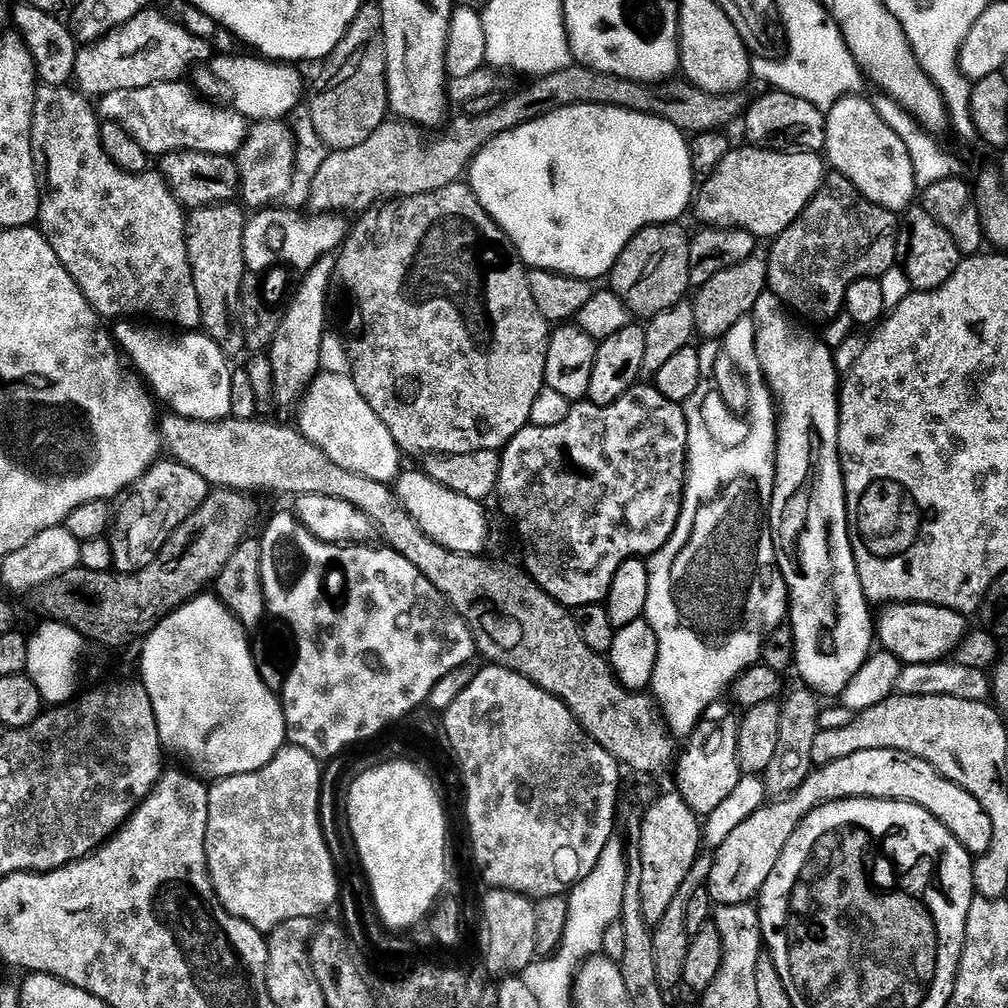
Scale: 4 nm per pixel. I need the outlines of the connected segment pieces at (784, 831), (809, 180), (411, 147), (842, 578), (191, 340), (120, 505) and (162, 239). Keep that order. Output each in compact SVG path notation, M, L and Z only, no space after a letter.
M859 750L858 753L851 754L848 758L841 758L828 765L817 767L806 778L806 782L802 782L802 786L798 786L798 790L789 792L783 798L776 798L765 803L756 813L746 818L740 826L735 827L726 842L714 849L710 878L706 885L713 905L753 903L759 897L762 886L766 886L766 878L770 878L770 874L776 872L778 858L782 854L782 850L786 850L786 842L790 842L790 834L794 834L794 830L798 830L800 823L814 809L820 807L821 804L829 804L835 800L858 800L861 798L910 802L914 806L926 810L938 822L942 822L942 826L946 826L946 830L950 830L950 834L954 834L954 838L958 838L958 842L973 858L984 856L986 850L990 850L990 842L994 842L994 822L990 822L990 814L986 814L982 802L978 802L978 798L974 798L974 795L968 793L962 786L958 786L952 780L947 780L934 766L930 766L930 762L898 750Z
M755 146L733 147L722 166L699 185L694 212L701 225L741 228L758 238L781 236L806 210L826 179L826 160L819 152L773 152Z
M573 62L566 70L558 70L554 74L533 79L529 84L532 84L529 88L524 88L513 96L505 95L500 104L494 106L494 110L489 110L487 114L477 116L459 114L460 116L454 117L452 121L449 119L439 130L425 130L419 124L399 118L389 118L382 126L378 126L378 130L374 130L374 134L370 134L370 138L366 138L366 142L361 142L358 146L350 146L350 150L329 151L326 162L319 167L318 174L314 177L307 207L313 208L312 212L316 214L349 214L348 212L363 214L381 202L442 190L442 186L457 183L463 177L460 175L463 172L465 175L469 171L472 161L494 138L510 130L518 130L518 126L526 126L526 122L534 122L546 114L554 114L554 110L562 110L570 106L606 106L647 116L657 116L670 122L678 131L685 134L727 129L727 124L732 124L735 120L737 123L746 111L746 101L744 102L740 94L710 94L683 78L669 78L659 80L656 84L647 84L586 68L579 62Z
M766 290L762 298L754 306L751 319L756 321L756 353L760 359L760 365L764 371L764 378L772 390L775 403L778 405L778 427L776 430L776 485L772 495L772 505L768 511L768 521L772 527L774 538L774 550L776 551L776 567L780 570L780 577L788 587L788 602L790 605L790 627L793 632L795 644L795 671L800 671L800 676L805 685L811 691L824 696L843 697L846 686L850 686L850 678L862 670L862 666L868 661L874 651L874 612L870 607L870 601L864 597L862 582L858 578L858 570L854 562L854 550L852 539L848 533L848 503L844 493L844 475L840 469L840 451L838 450L838 426L840 425L840 386L841 373L836 373L837 357L805 326L793 313L788 305L784 304L771 290Z
M128 320L117 321L112 328L117 347L130 354L135 371L149 386L153 395L168 404L175 415L200 421L227 419L232 412L231 383L232 366L224 351L207 333L180 332L170 334L160 326L131 326Z
M168 458L157 462L120 493L114 504L110 525L112 568L117 572L137 572L146 567L162 550L162 546L206 502L210 486L202 474L194 474L186 466Z
M41 83L36 89L36 101L34 102L34 114L32 115L32 151L36 153L39 171L42 173L42 191L40 193L40 219L38 227L40 233L46 238L46 242L58 254L58 262L66 266L70 278L82 290L86 302L90 302L97 314L102 318L135 318L134 316L153 316L153 321L163 322L165 325L177 324L180 330L196 330L201 327L200 319L202 310L198 306L198 290L194 290L194 278L192 267L188 261L184 230L186 227L186 212L179 202L172 196L163 176L149 170L142 173L124 172L113 163L112 159L102 150L100 142L100 125L97 111L90 105L89 97L81 94L72 86L57 86Z

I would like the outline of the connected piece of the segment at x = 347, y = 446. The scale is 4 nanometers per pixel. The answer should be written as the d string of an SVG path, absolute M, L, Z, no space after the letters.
M324 372L317 376L303 393L299 408L299 432L326 454L330 454L330 462L338 462L338 466L343 466L345 470L366 474L366 478L374 478L386 485L391 485L400 475L400 448L394 442L390 430L386 430L382 418L370 410L351 375L339 376Z

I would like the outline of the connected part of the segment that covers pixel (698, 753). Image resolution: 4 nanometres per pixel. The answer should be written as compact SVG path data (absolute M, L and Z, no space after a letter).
M737 717L724 720L704 719L696 725L695 730L687 737L687 746L676 762L677 793L694 810L696 815L705 818L717 809L743 778L743 772L738 762L737 746L740 723Z

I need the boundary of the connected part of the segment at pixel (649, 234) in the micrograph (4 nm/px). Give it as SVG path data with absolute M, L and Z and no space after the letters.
M676 222L652 224L644 228L622 250L610 273L611 291L626 302L633 317L651 318L662 314L662 310L670 310L685 299L690 292L690 246L689 233L680 229Z

